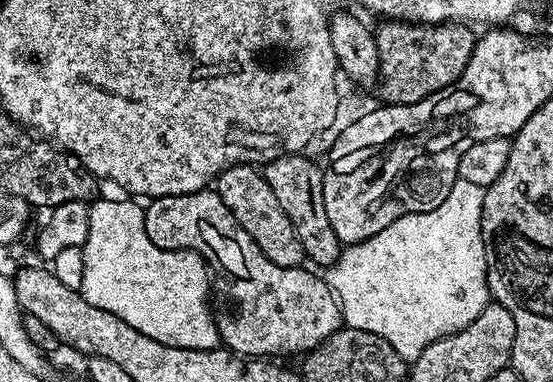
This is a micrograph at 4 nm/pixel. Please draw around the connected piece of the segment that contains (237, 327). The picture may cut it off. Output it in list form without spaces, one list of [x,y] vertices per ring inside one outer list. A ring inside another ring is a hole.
[[[204,190],[180,196],[161,196],[146,205],[143,217],[149,238],[159,248],[186,248],[196,252],[207,261],[213,277],[211,281],[211,312],[215,315],[215,325],[220,341],[230,351],[248,358],[279,358],[291,356],[294,352],[306,354],[319,344],[324,344],[343,324],[343,314],[339,311],[339,301],[322,275],[314,276],[306,272],[306,267],[282,268],[261,254],[257,242],[245,234],[245,230],[233,218],[229,206],[221,202],[218,191]]]

